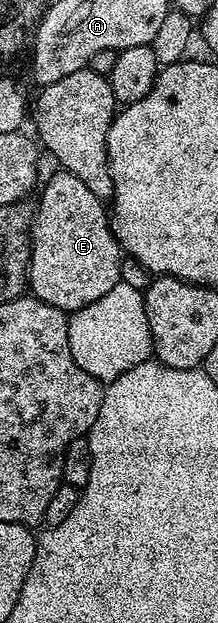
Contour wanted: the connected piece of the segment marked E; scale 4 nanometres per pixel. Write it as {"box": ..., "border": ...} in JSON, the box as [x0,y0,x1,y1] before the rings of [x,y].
{"box":[27,170,124,314],"border":[[[55,170],[39,196],[39,205],[36,203],[33,209],[31,260],[27,270],[30,295],[70,314],[97,302],[97,298],[105,298],[105,294],[109,294],[113,286],[120,284],[124,257],[121,255],[119,241],[111,231],[108,209],[104,201],[99,200],[97,194],[93,194],[93,190],[89,190],[85,182],[81,182],[81,178],[77,178],[77,174]]]}

